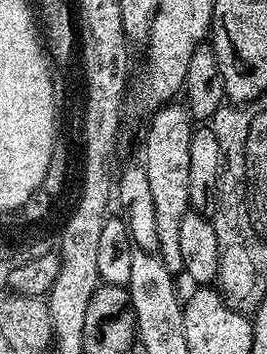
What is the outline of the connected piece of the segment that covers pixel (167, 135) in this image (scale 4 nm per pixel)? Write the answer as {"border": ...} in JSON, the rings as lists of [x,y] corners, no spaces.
{"border":[[[172,102],[154,109],[147,137],[143,140],[141,163],[145,178],[149,178],[149,191],[153,197],[154,222],[157,224],[159,253],[172,274],[183,272],[181,262],[181,218],[191,208],[189,202],[189,142],[193,131],[190,112],[182,103]]]}

